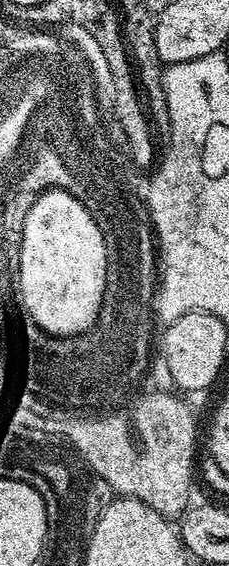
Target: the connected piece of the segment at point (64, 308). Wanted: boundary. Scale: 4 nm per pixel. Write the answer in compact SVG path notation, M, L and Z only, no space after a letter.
M66 190L58 194L48 194L30 211L30 219L23 234L22 288L26 291L25 313L39 326L46 336L62 338L85 333L98 319L98 309L102 307L105 288L104 236L92 220L88 208L80 204Z

